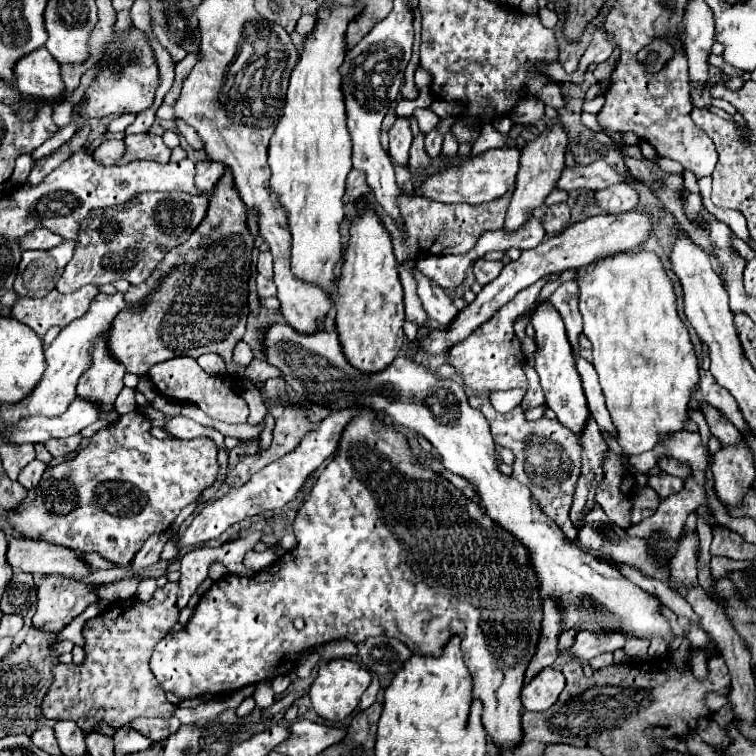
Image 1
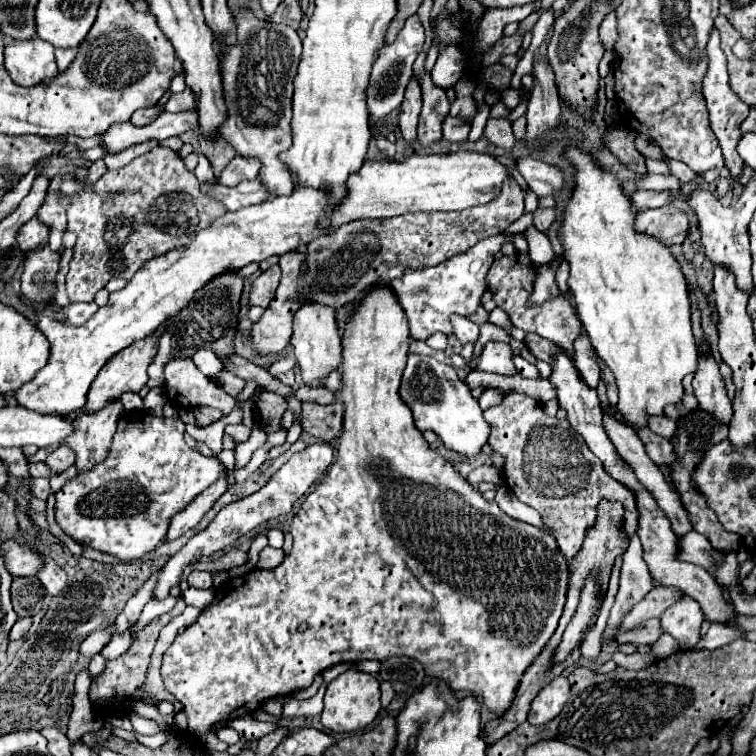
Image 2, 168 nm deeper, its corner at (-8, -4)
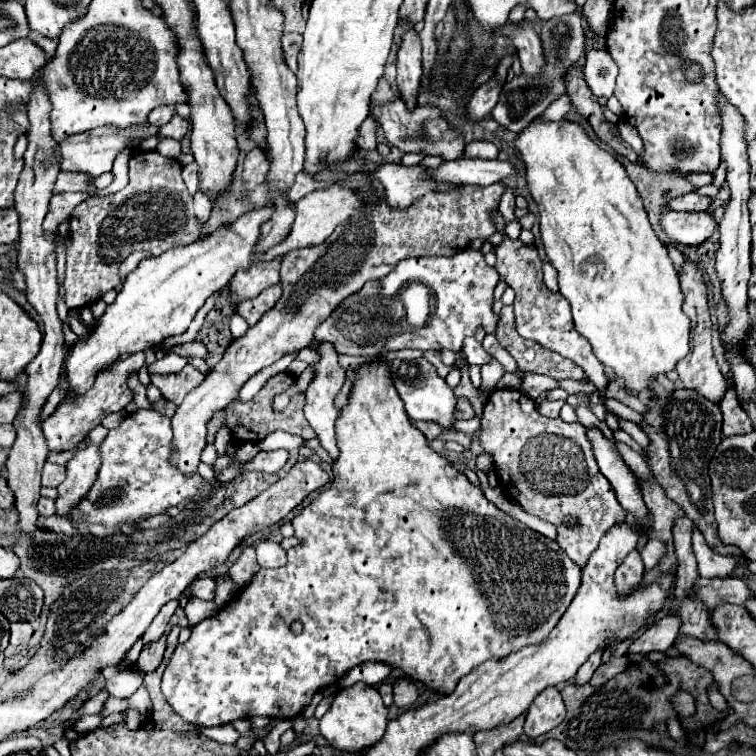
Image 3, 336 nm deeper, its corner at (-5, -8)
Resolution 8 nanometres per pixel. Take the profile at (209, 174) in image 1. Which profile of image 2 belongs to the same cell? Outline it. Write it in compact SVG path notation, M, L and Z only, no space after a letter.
M235 156L221 172L219 176L219 184L223 186L235 186L239 184L241 180L253 180L259 172L259 162L251 162L251 160L245 160L245 158L239 158Z

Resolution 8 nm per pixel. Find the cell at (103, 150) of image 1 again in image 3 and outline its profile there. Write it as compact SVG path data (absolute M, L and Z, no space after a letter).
M58 174L52 194L62 194L62 192L76 192L76 190L94 190L92 180L84 178L84 174Z

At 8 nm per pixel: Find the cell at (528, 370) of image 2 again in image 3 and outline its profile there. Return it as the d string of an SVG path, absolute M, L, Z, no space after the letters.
M488 334L488 336L484 338L482 346L486 348L488 354L492 354L492 356L504 366L506 372L518 372L518 370L516 370L516 362L514 362L514 358L512 358L512 356L498 344L498 340L496 340L494 334Z

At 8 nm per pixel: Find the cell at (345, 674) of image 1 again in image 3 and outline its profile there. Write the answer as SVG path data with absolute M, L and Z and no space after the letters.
M354 684L344 688L332 702L330 710L320 720L320 734L328 740L328 744L340 752L362 752L376 742L382 740L388 724L388 708L384 706L376 688L368 684Z

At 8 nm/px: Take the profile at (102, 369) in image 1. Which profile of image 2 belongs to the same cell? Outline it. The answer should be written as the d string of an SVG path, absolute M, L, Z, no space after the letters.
M111 400L99 412L79 410L75 414L75 434L67 438L67 444L75 450L75 466L79 472L93 468L105 458L121 414L121 400Z

